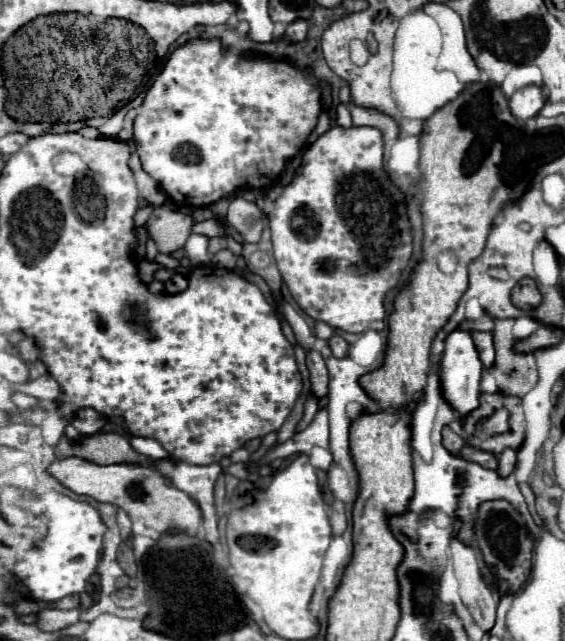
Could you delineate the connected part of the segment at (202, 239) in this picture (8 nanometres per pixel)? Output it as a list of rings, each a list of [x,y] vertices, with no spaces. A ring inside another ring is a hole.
[[[192,234],[184,246],[186,250],[186,256],[190,258],[192,266],[204,266],[208,264],[208,238],[206,236],[200,236],[200,234]]]

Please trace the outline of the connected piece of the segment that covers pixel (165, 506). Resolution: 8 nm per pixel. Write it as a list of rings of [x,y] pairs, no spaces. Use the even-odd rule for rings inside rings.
[[[64,458],[54,460],[48,466],[48,474],[52,474],[62,486],[68,490],[90,496],[98,502],[108,502],[122,508],[132,520],[144,520],[148,528],[154,528],[158,534],[162,532],[200,532],[200,508],[190,500],[184,492],[174,486],[168,486],[164,476],[152,466],[134,466],[134,464],[112,464],[98,466],[82,458]]]

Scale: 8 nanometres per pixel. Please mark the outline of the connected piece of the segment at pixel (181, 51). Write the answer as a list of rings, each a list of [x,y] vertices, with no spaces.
[[[206,38],[188,40],[186,44],[178,46],[170,54],[164,70],[160,72],[160,76],[154,80],[154,84],[146,92],[144,102],[138,110],[138,116],[134,122],[134,146],[136,146],[136,152],[142,160],[144,170],[162,186],[166,196],[170,200],[174,200],[178,206],[194,206],[194,208],[210,206],[212,202],[218,202],[220,198],[230,196],[238,188],[268,188],[286,170],[286,164],[306,148],[308,136],[312,134],[312,130],[318,124],[318,116],[322,112],[322,102],[320,102],[322,90],[308,80],[310,76],[312,76],[312,68],[298,68],[286,60],[252,58],[252,56],[246,58],[238,52],[232,52],[230,48],[224,48],[218,38],[214,38],[214,40],[206,40]]]

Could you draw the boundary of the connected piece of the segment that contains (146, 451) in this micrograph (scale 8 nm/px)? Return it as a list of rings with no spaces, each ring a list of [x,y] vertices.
[[[132,436],[130,438],[130,444],[132,444],[132,448],[138,452],[138,454],[142,454],[142,456],[148,456],[150,460],[166,460],[166,458],[172,458],[156,440],[152,440],[152,438],[136,438],[136,436]]]

